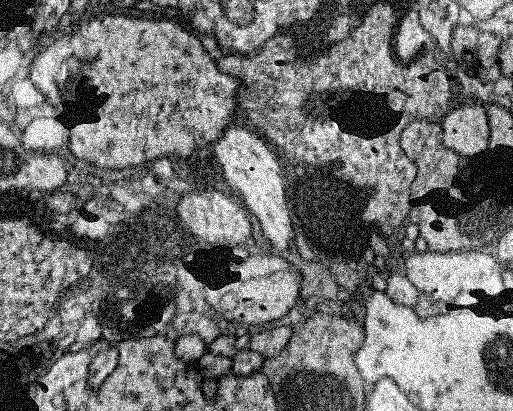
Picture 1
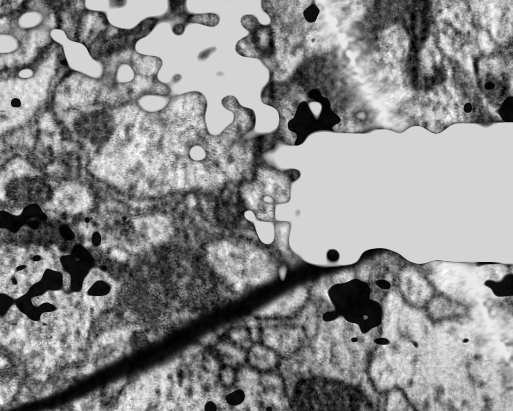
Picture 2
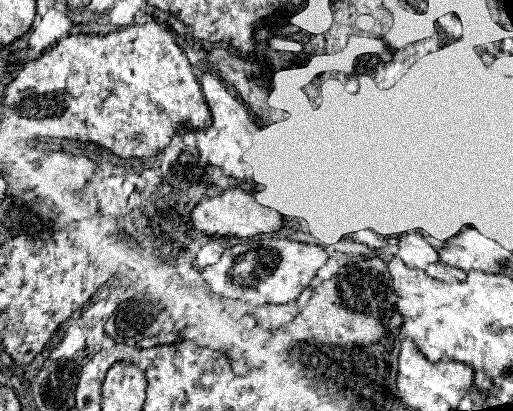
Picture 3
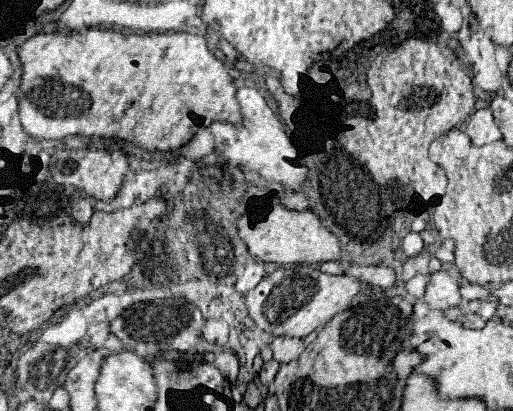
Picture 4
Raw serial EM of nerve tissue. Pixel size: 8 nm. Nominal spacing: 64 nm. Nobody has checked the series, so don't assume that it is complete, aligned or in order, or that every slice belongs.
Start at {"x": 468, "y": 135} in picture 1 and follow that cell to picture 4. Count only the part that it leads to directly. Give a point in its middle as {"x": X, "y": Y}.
{"x": 482, "y": 130}

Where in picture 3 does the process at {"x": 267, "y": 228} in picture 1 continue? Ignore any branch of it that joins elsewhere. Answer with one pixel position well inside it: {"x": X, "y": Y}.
{"x": 235, "y": 142}

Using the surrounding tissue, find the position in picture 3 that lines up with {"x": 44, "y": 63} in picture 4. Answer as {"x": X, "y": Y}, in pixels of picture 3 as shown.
{"x": 18, "y": 77}

